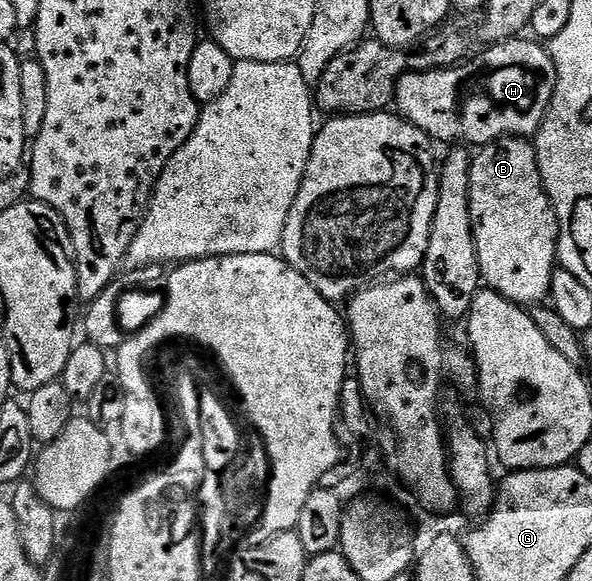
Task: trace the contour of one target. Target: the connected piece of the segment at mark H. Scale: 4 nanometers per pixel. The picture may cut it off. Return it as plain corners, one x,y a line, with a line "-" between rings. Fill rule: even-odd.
517,36
485,49
488,51
484,54
484,91
481,94
468,94
464,98
459,69
409,69
396,82
395,113
417,126
436,144
456,144
460,137
472,137
476,142
487,144
505,136
527,139
535,135
556,90
556,65
539,41
524,40

